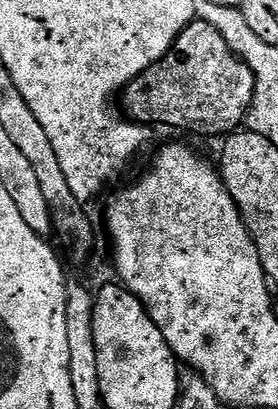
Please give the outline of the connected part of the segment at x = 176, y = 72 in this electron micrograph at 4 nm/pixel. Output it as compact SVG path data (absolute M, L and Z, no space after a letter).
M197 19L180 32L172 52L122 90L122 109L131 120L145 127L169 125L184 133L220 139L245 124L255 90L254 71L230 51L226 39L210 23Z

